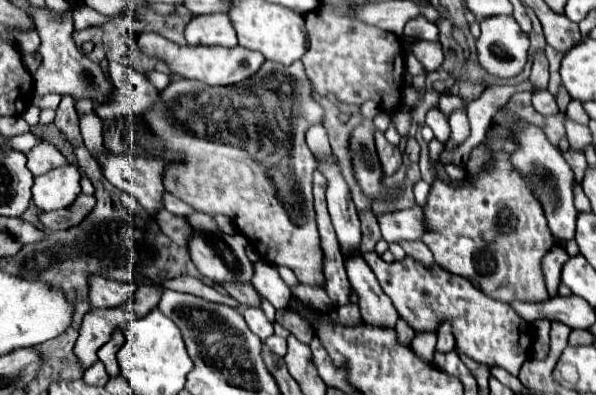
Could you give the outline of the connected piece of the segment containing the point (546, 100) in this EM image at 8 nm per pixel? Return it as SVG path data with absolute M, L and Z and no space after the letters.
M542 89L542 91L536 91L532 95L532 107L540 113L540 115L556 115L560 109L556 105L556 99L552 97L550 91Z

